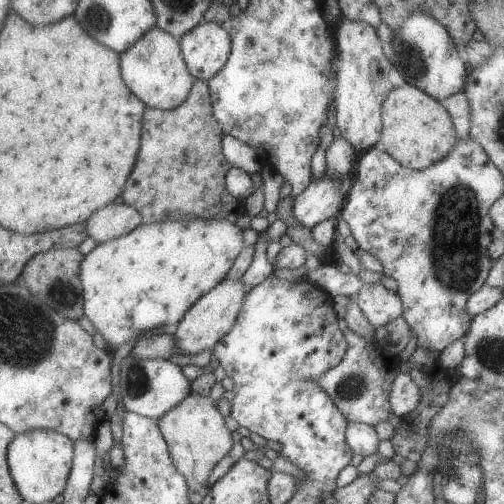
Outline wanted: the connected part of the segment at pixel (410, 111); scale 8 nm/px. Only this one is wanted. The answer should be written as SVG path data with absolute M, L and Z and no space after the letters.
M404 83L394 87L382 105L383 129L379 146L398 164L409 169L424 170L446 155L459 141L453 120L446 107L423 90Z

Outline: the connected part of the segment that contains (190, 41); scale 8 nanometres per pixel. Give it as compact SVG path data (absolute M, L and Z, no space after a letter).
M215 22L194 27L180 37L179 43L190 74L203 81L216 76L231 53L228 26Z

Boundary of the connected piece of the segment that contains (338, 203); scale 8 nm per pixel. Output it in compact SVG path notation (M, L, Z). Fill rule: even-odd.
M325 174L324 178L320 178L320 180L311 180L306 190L294 197L293 214L302 226L311 230L320 222L340 214L344 200L343 187Z

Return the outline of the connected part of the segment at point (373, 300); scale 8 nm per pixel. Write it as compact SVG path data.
M364 283L362 288L357 292L355 299L358 306L362 309L362 312L375 329L396 320L398 317L402 317L403 304L401 298L398 296L398 293L385 288L382 283L375 285Z

